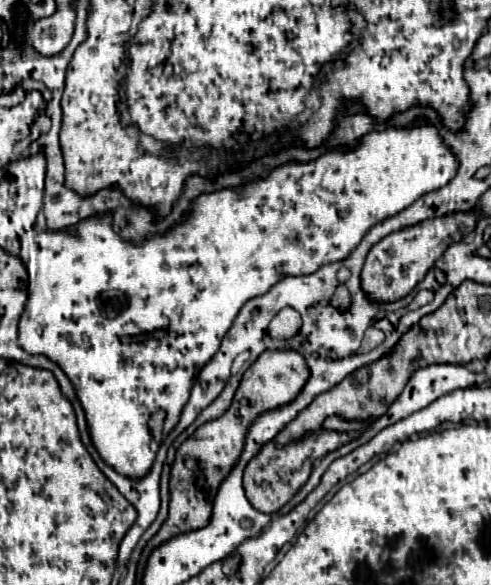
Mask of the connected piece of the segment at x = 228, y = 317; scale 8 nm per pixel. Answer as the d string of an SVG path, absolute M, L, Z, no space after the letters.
M419 120L415 126L409 126L409 128L385 128L381 132L377 132L377 130L367 132L359 140L357 146L349 146L349 148L347 146L337 146L337 148L331 148L329 152L321 154L317 160L311 160L307 164L287 162L283 166L271 168L265 178L253 178L253 180L247 180L247 182L243 182L243 184L239 184L235 188L221 188L217 192L199 194L191 202L191 210L181 218L179 224L175 224L171 230L167 230L163 234L151 234L141 244L127 242L113 230L113 214L111 212L95 214L95 216L89 218L89 222L91 222L93 228L97 228L97 222L101 222L99 244L91 252L81 254L79 262L77 262L77 254L67 254L67 258L73 258L75 264L69 264L69 266L65 264L63 266L61 280L59 280L59 294L57 292L53 296L45 294L43 296L43 300L45 300L43 306L41 306L41 302L39 304L37 302L29 304L25 314L21 314L19 346L23 350L27 350L29 354L43 354L43 356L47 356L49 360L59 364L59 368L69 376L69 380L71 380L71 384L73 384L73 388L77 392L77 398L79 398L79 402L81 402L81 406L85 410L89 432L91 432L91 440L93 440L99 456L111 468L115 468L119 474L143 478L151 470L151 464L153 464L155 454L159 450L159 442L153 440L151 430L149 430L149 416L153 412L157 412L157 410L165 410L165 414L167 414L165 416L165 428L173 430L173 426L179 420L181 408L189 400L189 392L191 392L191 386L193 386L193 382L197 378L197 372L219 350L221 338L227 334L227 330L231 328L237 312L241 310L241 306L247 300L265 294L273 284L277 284L285 276L311 274L311 272L319 270L325 264L345 260L351 254L351 250L361 242L361 238L371 230L371 226L375 226L375 224L379 224L379 222L399 214L399 210L411 206L423 194L445 186L449 180L455 178L457 168L459 168L459 162L457 162L455 154L447 148L443 138L439 136L439 130L435 126L431 126L427 120Z

